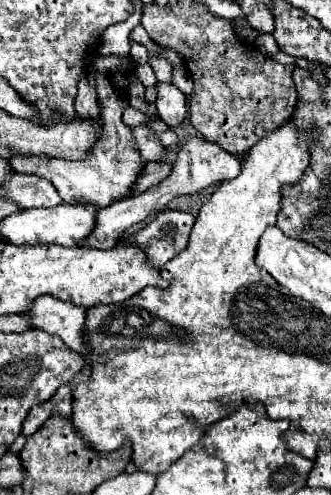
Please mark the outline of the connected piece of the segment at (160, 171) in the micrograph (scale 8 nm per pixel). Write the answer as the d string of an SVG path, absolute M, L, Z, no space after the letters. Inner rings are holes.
M154 162L154 164L146 164L142 168L142 172L138 174L134 186L132 186L132 194L140 194L140 192L146 192L148 188L160 184L172 170L172 164L170 162Z

